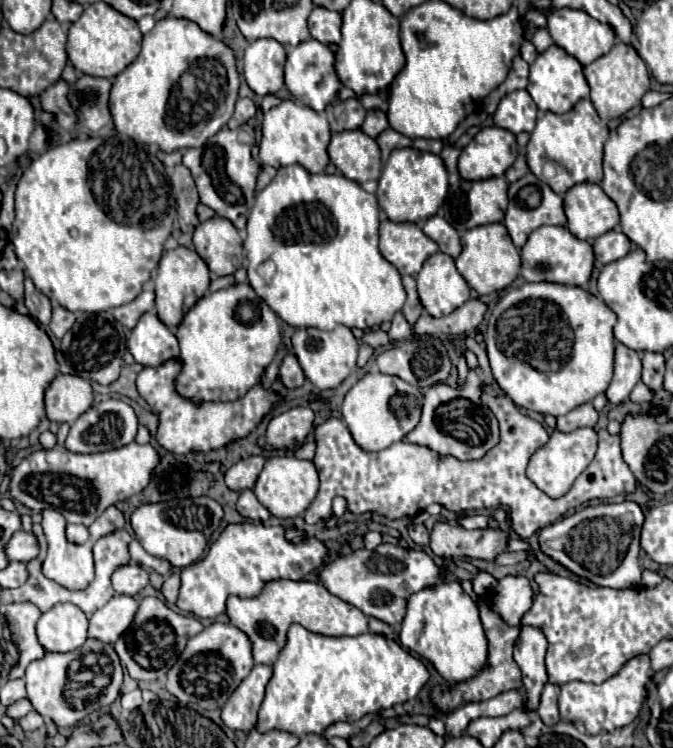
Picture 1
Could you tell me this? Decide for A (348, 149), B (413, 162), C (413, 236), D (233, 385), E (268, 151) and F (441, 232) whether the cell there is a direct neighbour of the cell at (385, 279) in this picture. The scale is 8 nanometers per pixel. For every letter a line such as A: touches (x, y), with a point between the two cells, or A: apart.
A: touches (349, 178)
B: touches (378, 204)
C: touches (381, 252)
D: touches (264, 300)
E: touches (303, 167)
F: apart

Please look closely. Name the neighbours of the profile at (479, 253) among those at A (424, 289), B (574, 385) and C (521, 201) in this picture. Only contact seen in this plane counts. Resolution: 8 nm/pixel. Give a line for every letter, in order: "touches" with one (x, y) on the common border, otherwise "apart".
A: touches (462, 276)
B: touches (506, 289)
C: touches (509, 236)

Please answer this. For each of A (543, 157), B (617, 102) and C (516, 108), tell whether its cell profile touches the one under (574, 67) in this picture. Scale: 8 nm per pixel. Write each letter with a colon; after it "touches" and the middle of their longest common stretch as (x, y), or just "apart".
A: touches (566, 111)
B: touches (586, 81)
C: touches (533, 100)

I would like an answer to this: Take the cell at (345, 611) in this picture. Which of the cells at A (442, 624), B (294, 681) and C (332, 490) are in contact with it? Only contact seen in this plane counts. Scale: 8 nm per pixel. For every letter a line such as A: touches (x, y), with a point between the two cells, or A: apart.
A: apart
B: touches (315, 633)
C: apart

